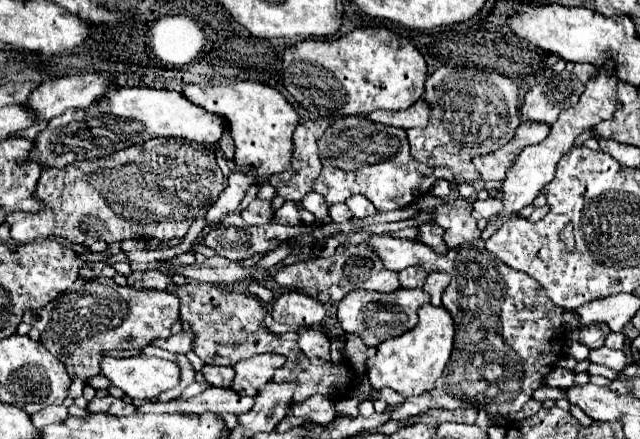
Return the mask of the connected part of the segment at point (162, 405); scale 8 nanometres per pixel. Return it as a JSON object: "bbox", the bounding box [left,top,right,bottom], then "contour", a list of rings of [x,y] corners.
{"bbox":[136,388,254,414],"contour":[[[208,388],[194,398],[178,398],[170,402],[140,402],[136,404],[138,412],[194,412],[194,414],[246,414],[254,404],[254,398],[238,396],[232,388]]]}

